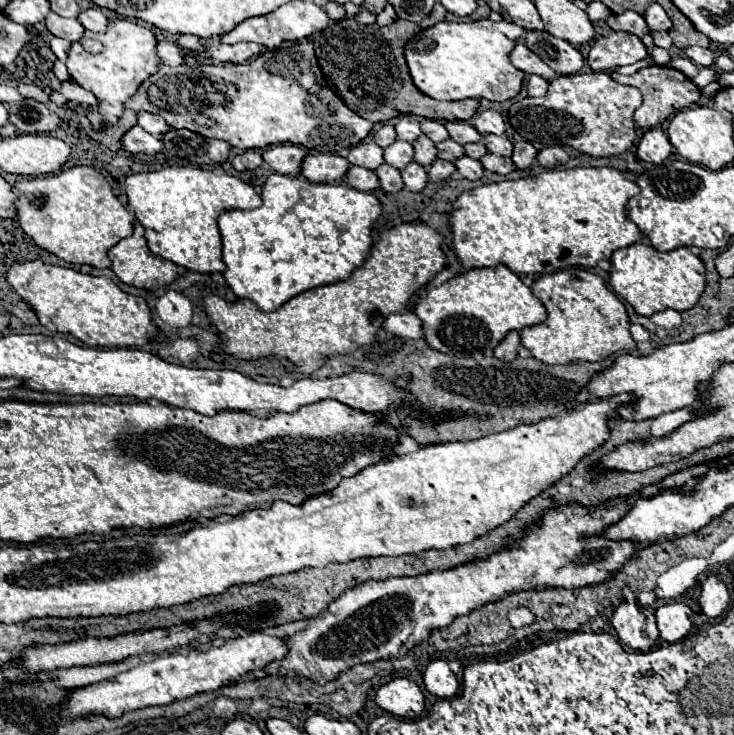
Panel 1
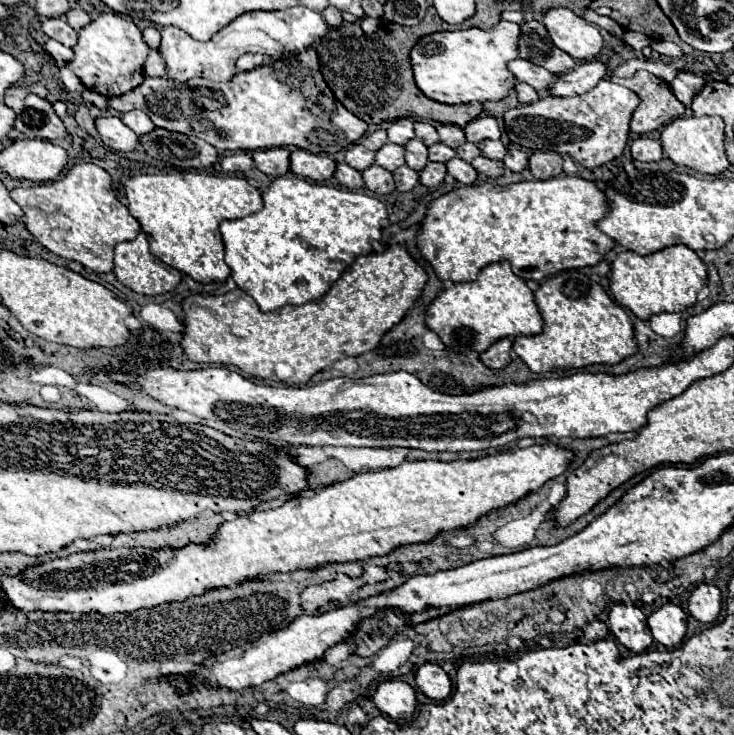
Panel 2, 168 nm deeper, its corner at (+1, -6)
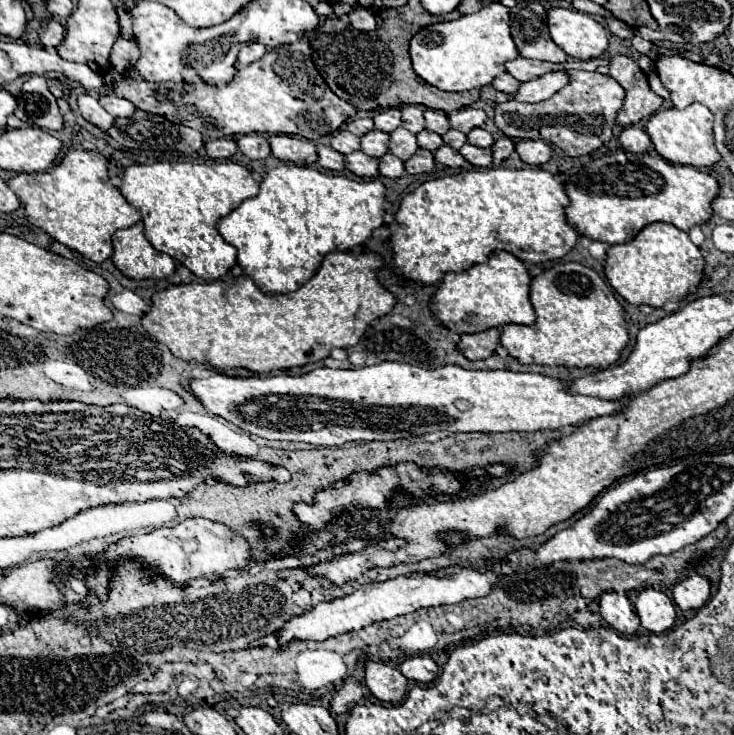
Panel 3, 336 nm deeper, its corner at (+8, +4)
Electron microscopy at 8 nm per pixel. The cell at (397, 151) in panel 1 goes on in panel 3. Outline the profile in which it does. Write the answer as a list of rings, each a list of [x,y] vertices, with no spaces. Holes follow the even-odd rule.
[[[372,130],[360,138],[362,152],[368,156],[374,156],[374,158],[380,158],[388,152],[388,140],[390,140],[390,136],[386,132]]]

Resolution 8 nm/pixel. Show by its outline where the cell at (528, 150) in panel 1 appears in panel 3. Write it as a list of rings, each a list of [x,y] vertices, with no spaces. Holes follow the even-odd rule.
[[[502,136],[502,138],[498,138],[498,140],[494,142],[492,152],[494,152],[494,154],[492,154],[492,158],[494,158],[494,166],[500,166],[502,160],[506,160],[506,158],[514,152],[514,142],[512,142],[510,138]]]

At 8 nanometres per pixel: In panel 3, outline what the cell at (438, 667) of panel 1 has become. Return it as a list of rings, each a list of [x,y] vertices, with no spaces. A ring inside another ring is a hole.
[[[418,654],[418,656],[406,658],[400,664],[400,672],[410,680],[416,680],[420,684],[430,684],[438,676],[438,666],[428,654]]]

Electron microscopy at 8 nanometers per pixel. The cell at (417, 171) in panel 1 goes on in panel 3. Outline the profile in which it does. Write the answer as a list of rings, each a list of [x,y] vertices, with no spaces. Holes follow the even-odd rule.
[[[386,152],[378,162],[380,162],[380,166],[378,166],[380,174],[386,178],[400,178],[404,172],[404,162],[390,152]]]

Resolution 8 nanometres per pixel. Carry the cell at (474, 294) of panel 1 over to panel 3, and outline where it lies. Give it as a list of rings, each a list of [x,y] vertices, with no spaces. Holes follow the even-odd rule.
[[[496,250],[484,264],[476,264],[460,274],[448,272],[430,302],[430,310],[436,314],[440,324],[458,334],[484,332],[504,324],[532,324],[536,314],[530,302],[530,280],[532,278],[520,258]]]

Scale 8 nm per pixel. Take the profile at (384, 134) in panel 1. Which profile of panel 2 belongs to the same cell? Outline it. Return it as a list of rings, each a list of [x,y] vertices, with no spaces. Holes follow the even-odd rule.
[[[379,128],[379,130],[375,130],[373,134],[365,134],[361,140],[359,140],[359,144],[363,144],[363,146],[367,146],[369,150],[373,150],[373,152],[377,152],[381,146],[385,146],[389,140],[387,140],[387,132],[383,130],[383,128]]]

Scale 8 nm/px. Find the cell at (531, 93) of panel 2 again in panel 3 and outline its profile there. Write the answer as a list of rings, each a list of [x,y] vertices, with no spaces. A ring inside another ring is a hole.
[[[504,72],[504,74],[496,76],[496,78],[492,80],[492,84],[490,84],[490,86],[492,86],[492,88],[496,88],[496,90],[500,90],[500,92],[504,92],[504,94],[514,94],[514,92],[518,90],[520,82],[518,82],[514,76],[510,76],[508,72]]]

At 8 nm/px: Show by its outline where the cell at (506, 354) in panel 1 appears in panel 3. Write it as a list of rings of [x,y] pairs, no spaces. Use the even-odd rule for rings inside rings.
[[[488,328],[484,332],[476,332],[476,334],[462,334],[456,348],[468,360],[486,360],[494,354],[498,340],[500,340],[498,328]]]

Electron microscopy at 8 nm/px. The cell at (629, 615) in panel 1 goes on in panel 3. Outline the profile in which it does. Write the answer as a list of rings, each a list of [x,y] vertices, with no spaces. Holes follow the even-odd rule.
[[[604,592],[600,596],[600,616],[620,634],[632,636],[640,628],[640,618],[626,594]]]

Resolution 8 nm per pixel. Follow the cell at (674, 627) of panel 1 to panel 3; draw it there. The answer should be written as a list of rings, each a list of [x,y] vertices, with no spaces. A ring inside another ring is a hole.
[[[646,586],[634,600],[636,614],[640,616],[640,622],[646,630],[654,634],[662,634],[674,626],[676,610],[674,602],[660,590],[654,590]]]

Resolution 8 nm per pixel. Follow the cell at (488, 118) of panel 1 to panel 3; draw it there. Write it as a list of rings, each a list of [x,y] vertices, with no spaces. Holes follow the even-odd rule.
[[[460,108],[456,112],[448,114],[450,126],[468,134],[472,128],[484,128],[486,124],[486,112],[478,108]]]

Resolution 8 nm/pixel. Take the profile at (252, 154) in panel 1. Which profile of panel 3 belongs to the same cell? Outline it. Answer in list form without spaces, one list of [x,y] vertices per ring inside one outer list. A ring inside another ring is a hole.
[[[220,138],[220,140],[208,140],[204,144],[206,148],[206,154],[214,160],[228,160],[232,158],[236,152],[238,152],[238,146],[234,140],[230,138]]]

